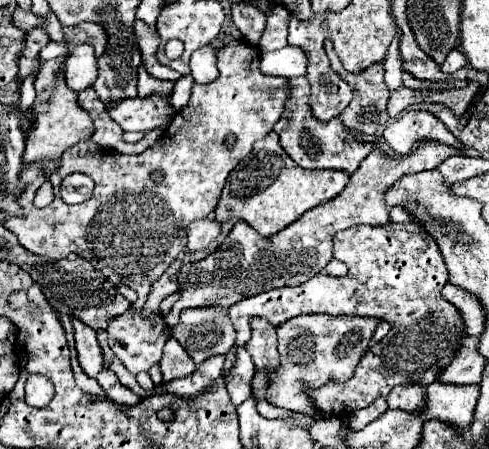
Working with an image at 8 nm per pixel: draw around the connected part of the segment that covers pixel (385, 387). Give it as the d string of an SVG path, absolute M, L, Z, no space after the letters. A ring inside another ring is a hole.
M417 222L351 226L333 238L333 258L349 266L349 274L345 278L319 274L307 280L303 286L277 288L233 304L229 316L237 328L237 344L245 346L251 340L245 348L253 356L255 368L273 368L279 364L275 326L301 314L377 316L379 320L387 320L391 324L391 332L363 354L355 376L349 382L325 384L323 388L311 392L311 398L329 416L349 416L351 412L369 406L377 396L387 396L389 392L389 408L407 410L413 414L423 410L425 386L421 384L431 384L437 380L439 372L457 352L459 340L465 336L459 314L441 296L441 288L448 282L448 271L437 243Z

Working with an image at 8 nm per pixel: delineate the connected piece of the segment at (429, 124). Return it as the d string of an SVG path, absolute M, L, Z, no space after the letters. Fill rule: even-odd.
M409 110L403 114L403 118L389 124L383 134L383 140L397 154L409 154L417 142L427 142L427 140L447 144L459 150L463 148L463 144L459 144L459 140L445 128L445 124L439 118L419 110Z

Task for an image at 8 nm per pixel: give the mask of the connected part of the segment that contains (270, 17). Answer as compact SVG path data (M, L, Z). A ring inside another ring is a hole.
M273 4L273 8L267 12L265 32L259 40L261 52L273 52L287 46L289 18L291 18L291 12L283 4Z

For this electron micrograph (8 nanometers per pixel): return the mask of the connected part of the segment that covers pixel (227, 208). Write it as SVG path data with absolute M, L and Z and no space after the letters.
M275 132L253 144L253 150L237 164L227 178L223 196L215 210L217 222L241 220L253 226L261 236L273 236L293 224L307 210L325 204L341 194L347 186L349 174L341 170L305 170L299 168L281 148Z

